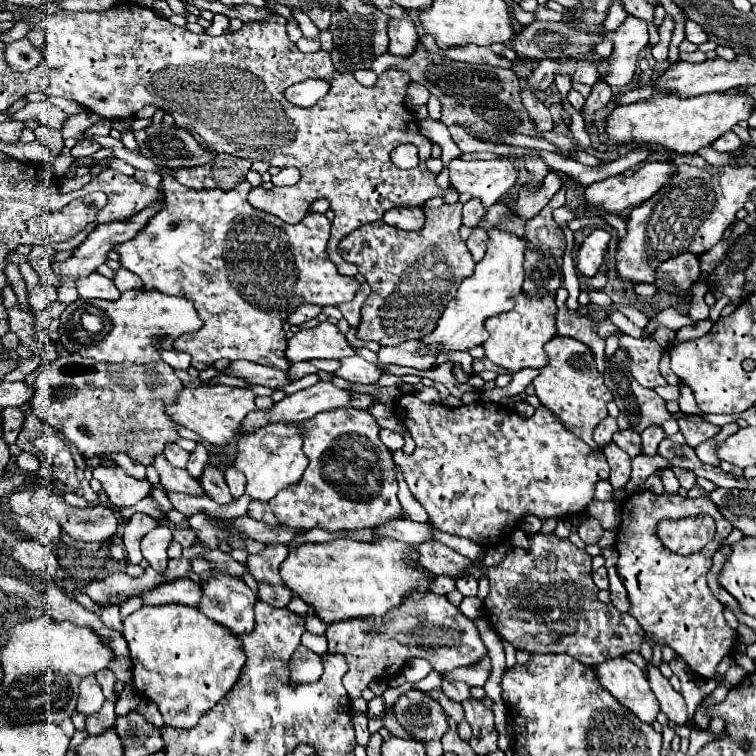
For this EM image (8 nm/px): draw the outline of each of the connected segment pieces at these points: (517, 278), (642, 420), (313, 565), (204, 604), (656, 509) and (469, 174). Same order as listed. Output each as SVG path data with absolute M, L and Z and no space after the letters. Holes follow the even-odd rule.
M500 229L488 231L490 241L486 255L480 263L476 263L474 275L466 277L456 297L446 305L440 321L436 323L434 331L422 337L424 345L440 345L438 353L450 353L450 351L470 351L476 345L482 345L488 339L488 331L484 329L484 321L492 315L510 311L516 305L516 297L522 293L522 281L524 281L524 251L526 241L504 233Z
M616 351L612 359L606 361L606 371L604 371L604 383L606 387L612 391L614 395L614 401L620 409L620 415L618 415L618 427L620 429L632 429L636 433L642 433L644 429L648 429L650 425L662 425L664 421L672 419L672 415L668 413L666 409L666 403L662 397L658 397L652 389L646 389L642 387L640 383L634 381L632 373L630 373L630 361L628 361L628 355L624 351Z
M378 537L374 543L358 543L352 539L336 539L330 543L302 543L296 549L290 549L288 557L280 565L280 575L284 585L298 595L304 603L308 603L316 617L324 623L334 623L334 621L346 621L354 617L382 617L390 607L402 605L404 595L412 591L428 591L428 585L432 579L428 579L418 565L418 569L410 569L402 555L408 553L414 563L416 563L416 551L410 545L404 545L394 539L384 539Z
M218 567L200 573L200 577L202 577L200 587L204 589L204 599L200 599L198 609L212 621L230 629L234 635L250 633L254 629L254 603L256 603L256 595L252 593L252 589L240 577L228 575Z
M640 491L634 493L622 513L622 525L616 541L616 549L620 553L618 559L618 575L628 591L630 601L630 615L636 617L636 621L646 631L646 639L650 645L658 647L670 647L684 659L684 663L690 667L690 671L702 679L716 679L718 685L734 687L740 683L748 673L736 673L738 667L732 667L728 673L718 675L716 667L720 659L734 651L738 633L726 623L724 619L724 605L712 595L706 573L712 565L712 555L716 553L718 545L730 535L734 527L720 515L716 505L708 497L698 499L686 499L680 495L670 493L650 493ZM692 515L710 515L718 527L714 539L710 545L706 545L702 551L686 555L674 555L672 551L666 551L666 547L656 537L656 523L666 517L692 517Z
M506 157L492 161L452 159L448 169L452 187L456 187L458 193L470 193L472 197L482 199L484 207L500 201L518 179L518 169Z

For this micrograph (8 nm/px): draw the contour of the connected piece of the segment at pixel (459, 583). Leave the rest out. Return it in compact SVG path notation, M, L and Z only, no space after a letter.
M462 577L462 579L456 579L456 589L464 595L464 597L472 597L478 593L478 581L474 577Z

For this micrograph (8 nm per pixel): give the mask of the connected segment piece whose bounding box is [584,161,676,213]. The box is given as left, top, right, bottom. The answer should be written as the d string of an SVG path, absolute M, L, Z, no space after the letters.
M646 163L632 177L616 175L604 181L592 183L586 189L586 201L600 211L624 211L648 201L666 181L676 175L676 165L672 163Z

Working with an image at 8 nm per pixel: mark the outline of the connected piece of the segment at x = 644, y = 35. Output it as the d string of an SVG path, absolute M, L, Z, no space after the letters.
M628 17L612 35L606 33L604 25L602 33L603 37L612 37L614 41L614 53L608 57L608 73L604 73L604 81L608 81L610 87L624 87L634 77L638 53L648 45L648 25L646 21Z

